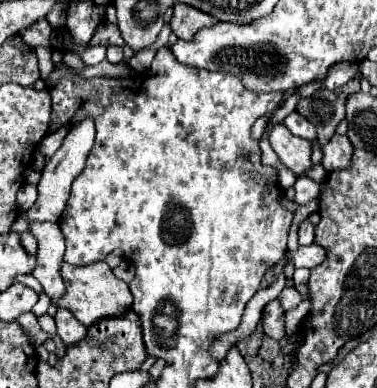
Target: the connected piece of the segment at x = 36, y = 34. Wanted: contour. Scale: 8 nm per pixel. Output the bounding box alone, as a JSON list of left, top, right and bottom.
[19,18,51,46]

